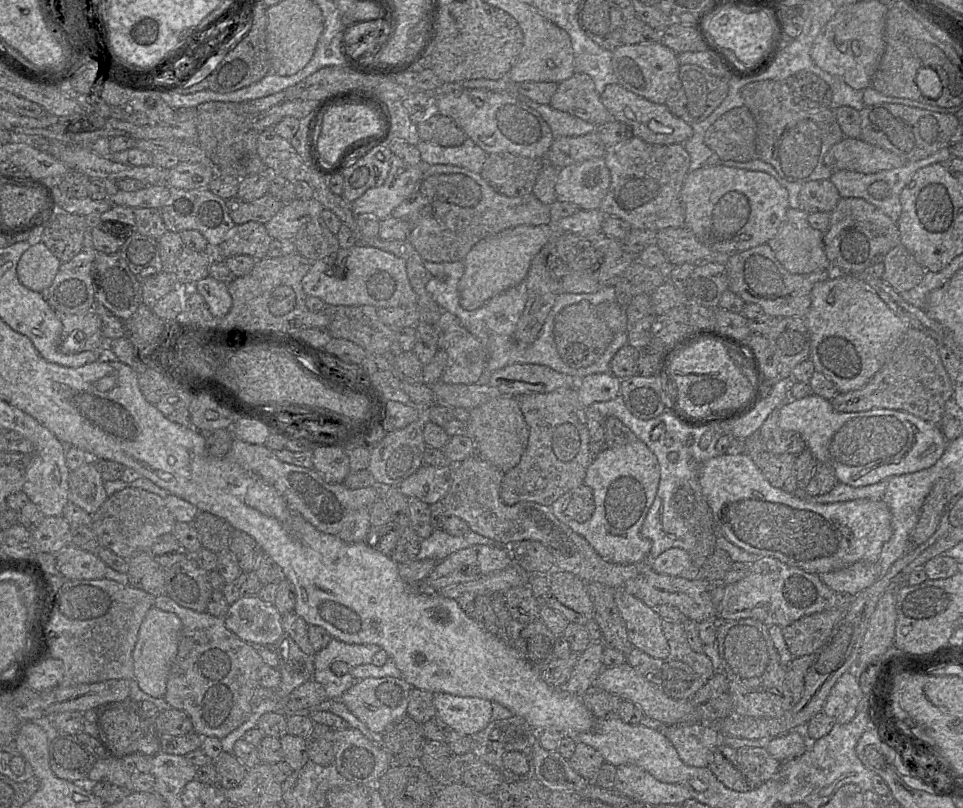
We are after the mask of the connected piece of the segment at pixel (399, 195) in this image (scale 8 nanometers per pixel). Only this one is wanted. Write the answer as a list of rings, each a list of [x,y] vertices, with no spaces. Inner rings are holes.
[[[393,155],[385,182],[368,189],[352,202],[353,213],[355,216],[371,215],[380,221],[390,217],[393,210],[410,196],[422,174],[423,164],[411,166]]]

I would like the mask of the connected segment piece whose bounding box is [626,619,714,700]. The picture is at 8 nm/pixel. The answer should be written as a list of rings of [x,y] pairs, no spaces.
[[[662,619],[662,629],[669,644],[670,652],[667,658],[656,659],[637,648],[633,648],[626,657],[626,661],[648,681],[659,686],[670,698],[676,700],[691,699],[714,675],[712,661],[703,652],[697,653],[690,648],[683,623]]]

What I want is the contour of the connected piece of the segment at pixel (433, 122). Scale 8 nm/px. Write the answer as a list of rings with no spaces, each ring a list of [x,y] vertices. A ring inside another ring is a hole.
[[[434,110],[426,121],[417,125],[417,129],[421,141],[443,147],[460,146],[467,139],[453,119]]]

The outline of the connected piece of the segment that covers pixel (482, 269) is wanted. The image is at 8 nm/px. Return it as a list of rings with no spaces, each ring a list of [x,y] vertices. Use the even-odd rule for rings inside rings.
[[[550,224],[519,225],[488,236],[475,244],[463,259],[464,274],[458,283],[460,305],[476,310],[492,297],[525,281],[532,259],[553,235]]]

